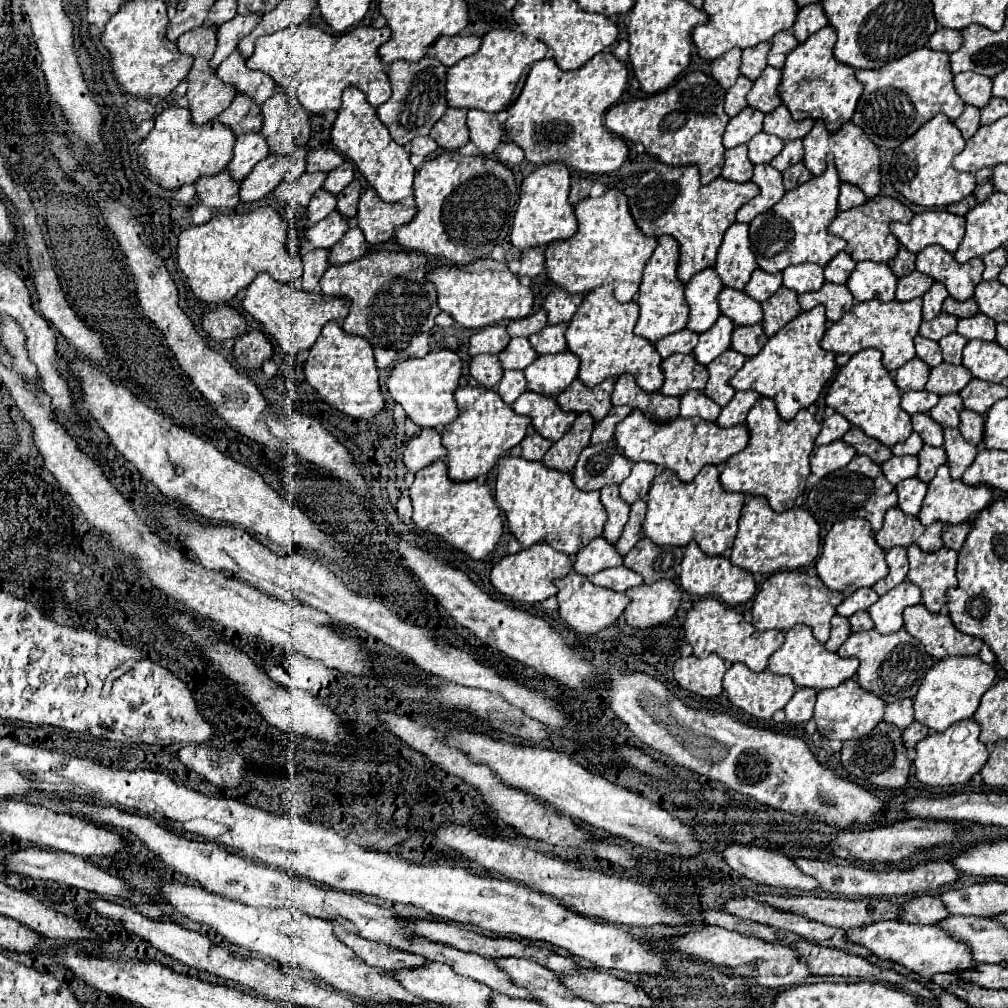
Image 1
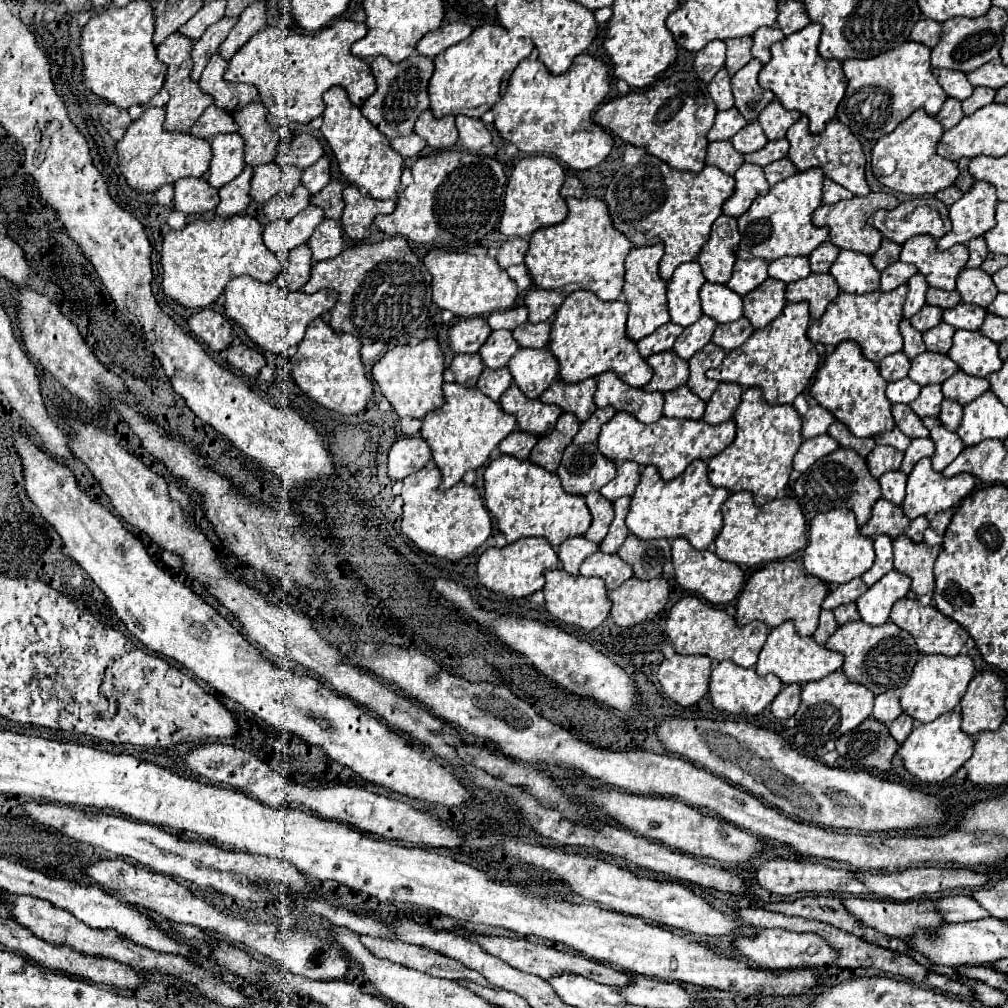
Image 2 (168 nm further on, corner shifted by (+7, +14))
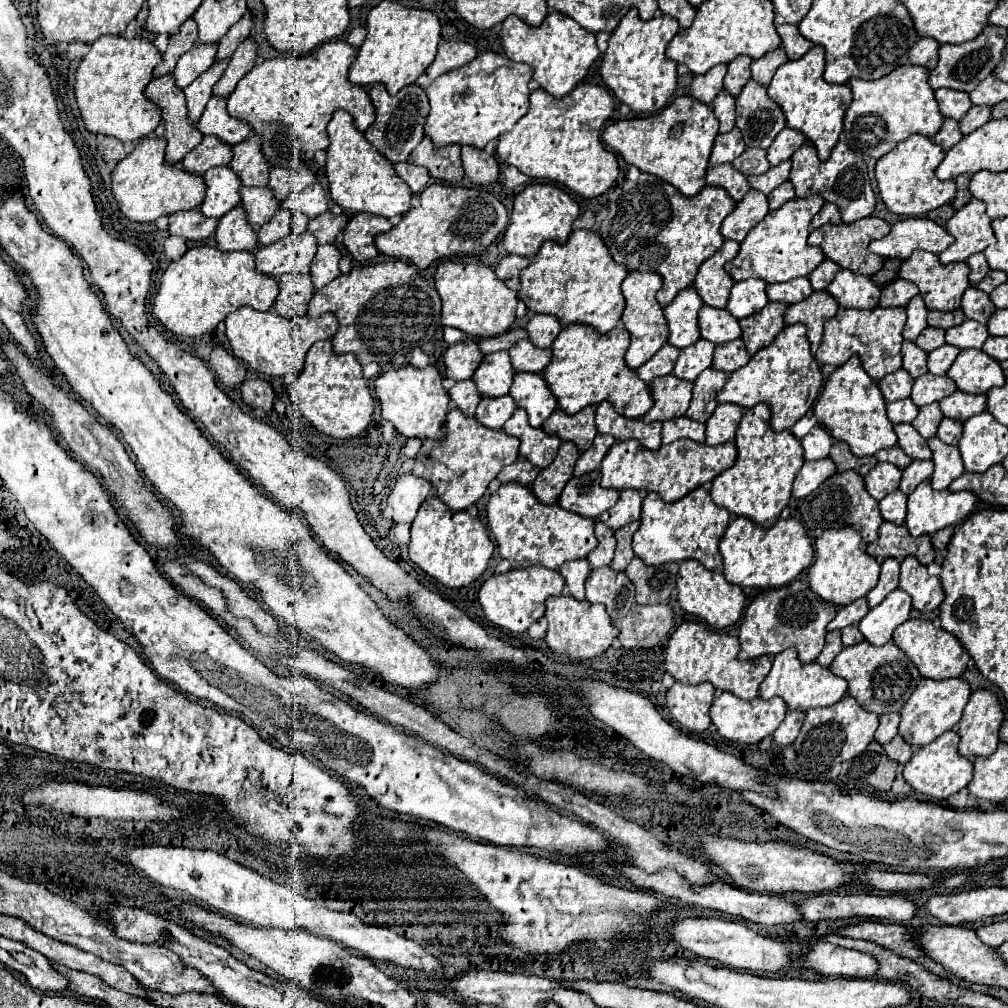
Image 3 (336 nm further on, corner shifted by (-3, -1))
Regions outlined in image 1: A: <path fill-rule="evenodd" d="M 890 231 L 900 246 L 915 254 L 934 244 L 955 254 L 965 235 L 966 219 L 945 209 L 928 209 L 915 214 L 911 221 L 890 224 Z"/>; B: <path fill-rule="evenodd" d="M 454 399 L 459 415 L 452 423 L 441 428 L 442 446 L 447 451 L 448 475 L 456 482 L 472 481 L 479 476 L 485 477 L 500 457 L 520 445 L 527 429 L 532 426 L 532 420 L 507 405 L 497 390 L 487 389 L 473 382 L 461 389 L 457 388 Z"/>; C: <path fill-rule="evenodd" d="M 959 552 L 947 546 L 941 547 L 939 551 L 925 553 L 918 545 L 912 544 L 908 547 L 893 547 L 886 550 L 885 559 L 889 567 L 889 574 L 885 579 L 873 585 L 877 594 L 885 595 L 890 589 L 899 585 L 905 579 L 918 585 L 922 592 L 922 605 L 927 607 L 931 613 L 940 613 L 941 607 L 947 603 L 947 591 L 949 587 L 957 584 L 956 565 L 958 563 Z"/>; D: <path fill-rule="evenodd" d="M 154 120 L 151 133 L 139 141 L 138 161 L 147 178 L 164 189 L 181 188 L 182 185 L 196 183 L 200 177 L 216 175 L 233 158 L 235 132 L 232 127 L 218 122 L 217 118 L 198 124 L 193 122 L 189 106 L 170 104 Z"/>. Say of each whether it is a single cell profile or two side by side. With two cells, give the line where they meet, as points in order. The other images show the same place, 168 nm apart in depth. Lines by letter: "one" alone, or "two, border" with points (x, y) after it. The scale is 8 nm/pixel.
A: one
B: one
C: two, border (906, 547), (908, 564), (906, 577)
D: one

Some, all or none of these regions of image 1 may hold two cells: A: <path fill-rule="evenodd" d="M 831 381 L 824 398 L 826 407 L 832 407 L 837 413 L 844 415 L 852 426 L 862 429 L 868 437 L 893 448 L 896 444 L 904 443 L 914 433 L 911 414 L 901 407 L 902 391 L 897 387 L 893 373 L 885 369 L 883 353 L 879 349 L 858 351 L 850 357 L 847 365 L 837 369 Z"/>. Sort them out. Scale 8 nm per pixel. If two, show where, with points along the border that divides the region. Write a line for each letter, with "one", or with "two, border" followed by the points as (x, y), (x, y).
A: one

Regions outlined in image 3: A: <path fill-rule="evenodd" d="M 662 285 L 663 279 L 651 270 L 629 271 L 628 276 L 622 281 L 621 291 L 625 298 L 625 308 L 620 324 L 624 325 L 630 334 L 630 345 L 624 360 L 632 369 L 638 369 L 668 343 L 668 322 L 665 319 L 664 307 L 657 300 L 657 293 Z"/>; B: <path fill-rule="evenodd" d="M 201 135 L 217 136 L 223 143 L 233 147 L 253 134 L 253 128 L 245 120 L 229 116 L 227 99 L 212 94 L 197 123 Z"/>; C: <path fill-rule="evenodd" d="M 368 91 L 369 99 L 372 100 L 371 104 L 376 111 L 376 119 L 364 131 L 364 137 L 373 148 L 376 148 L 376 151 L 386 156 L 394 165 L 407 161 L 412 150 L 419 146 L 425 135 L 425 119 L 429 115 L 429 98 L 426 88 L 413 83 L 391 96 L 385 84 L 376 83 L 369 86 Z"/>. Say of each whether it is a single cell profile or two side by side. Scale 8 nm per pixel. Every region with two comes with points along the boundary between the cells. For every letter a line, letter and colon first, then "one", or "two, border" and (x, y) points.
A: one
B: one
C: one

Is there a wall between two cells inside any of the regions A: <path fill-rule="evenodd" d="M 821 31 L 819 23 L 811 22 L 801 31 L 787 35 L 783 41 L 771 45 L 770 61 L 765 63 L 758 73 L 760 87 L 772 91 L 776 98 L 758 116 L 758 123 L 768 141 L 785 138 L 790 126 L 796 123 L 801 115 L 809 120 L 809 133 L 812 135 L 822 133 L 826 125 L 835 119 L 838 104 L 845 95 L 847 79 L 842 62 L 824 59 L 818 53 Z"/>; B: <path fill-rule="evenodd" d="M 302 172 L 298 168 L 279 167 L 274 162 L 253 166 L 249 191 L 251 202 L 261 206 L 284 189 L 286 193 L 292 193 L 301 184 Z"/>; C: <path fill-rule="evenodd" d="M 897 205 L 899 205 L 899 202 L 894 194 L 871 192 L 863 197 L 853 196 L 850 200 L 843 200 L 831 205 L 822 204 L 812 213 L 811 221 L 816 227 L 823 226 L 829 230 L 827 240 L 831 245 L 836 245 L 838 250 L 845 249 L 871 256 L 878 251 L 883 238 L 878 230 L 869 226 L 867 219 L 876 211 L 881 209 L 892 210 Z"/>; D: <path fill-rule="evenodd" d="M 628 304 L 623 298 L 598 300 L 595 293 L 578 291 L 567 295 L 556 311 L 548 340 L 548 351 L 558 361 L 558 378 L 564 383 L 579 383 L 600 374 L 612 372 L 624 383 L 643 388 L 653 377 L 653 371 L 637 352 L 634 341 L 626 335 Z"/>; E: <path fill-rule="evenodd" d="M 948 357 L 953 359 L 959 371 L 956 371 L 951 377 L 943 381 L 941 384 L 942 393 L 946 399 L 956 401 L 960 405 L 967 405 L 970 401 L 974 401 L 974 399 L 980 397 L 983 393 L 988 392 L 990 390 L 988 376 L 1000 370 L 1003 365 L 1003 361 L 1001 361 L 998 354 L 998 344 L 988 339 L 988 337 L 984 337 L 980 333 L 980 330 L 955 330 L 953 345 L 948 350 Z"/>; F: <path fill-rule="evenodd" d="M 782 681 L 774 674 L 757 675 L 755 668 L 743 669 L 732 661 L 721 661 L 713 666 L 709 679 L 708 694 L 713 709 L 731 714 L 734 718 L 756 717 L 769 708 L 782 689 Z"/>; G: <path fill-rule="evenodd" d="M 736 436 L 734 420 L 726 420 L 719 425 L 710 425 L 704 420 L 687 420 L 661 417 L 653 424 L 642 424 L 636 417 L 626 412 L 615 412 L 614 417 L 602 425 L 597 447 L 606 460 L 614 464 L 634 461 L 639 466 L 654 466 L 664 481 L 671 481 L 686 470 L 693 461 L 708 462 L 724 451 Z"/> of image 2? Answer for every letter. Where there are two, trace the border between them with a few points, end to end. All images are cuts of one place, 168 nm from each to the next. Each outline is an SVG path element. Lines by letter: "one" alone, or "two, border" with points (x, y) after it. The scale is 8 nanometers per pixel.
A: two, border (776, 98), (785, 108), (797, 110), (801, 114)
B: one
C: one
D: one
E: two, border (959, 370), (973, 375), (986, 378)
F: one
G: one

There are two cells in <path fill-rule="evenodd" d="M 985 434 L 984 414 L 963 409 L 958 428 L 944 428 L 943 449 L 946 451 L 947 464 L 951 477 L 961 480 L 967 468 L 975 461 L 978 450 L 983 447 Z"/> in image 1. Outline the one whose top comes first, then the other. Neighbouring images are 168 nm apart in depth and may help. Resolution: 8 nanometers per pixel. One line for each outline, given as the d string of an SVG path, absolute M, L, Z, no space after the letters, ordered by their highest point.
M963 409L958 429L961 431L965 441L978 449L983 447L983 437L985 434L984 414L971 411L971 409Z
M944 428L942 447L946 451L946 465L949 465L951 477L961 480L967 468L975 461L979 449L965 441L958 428Z

